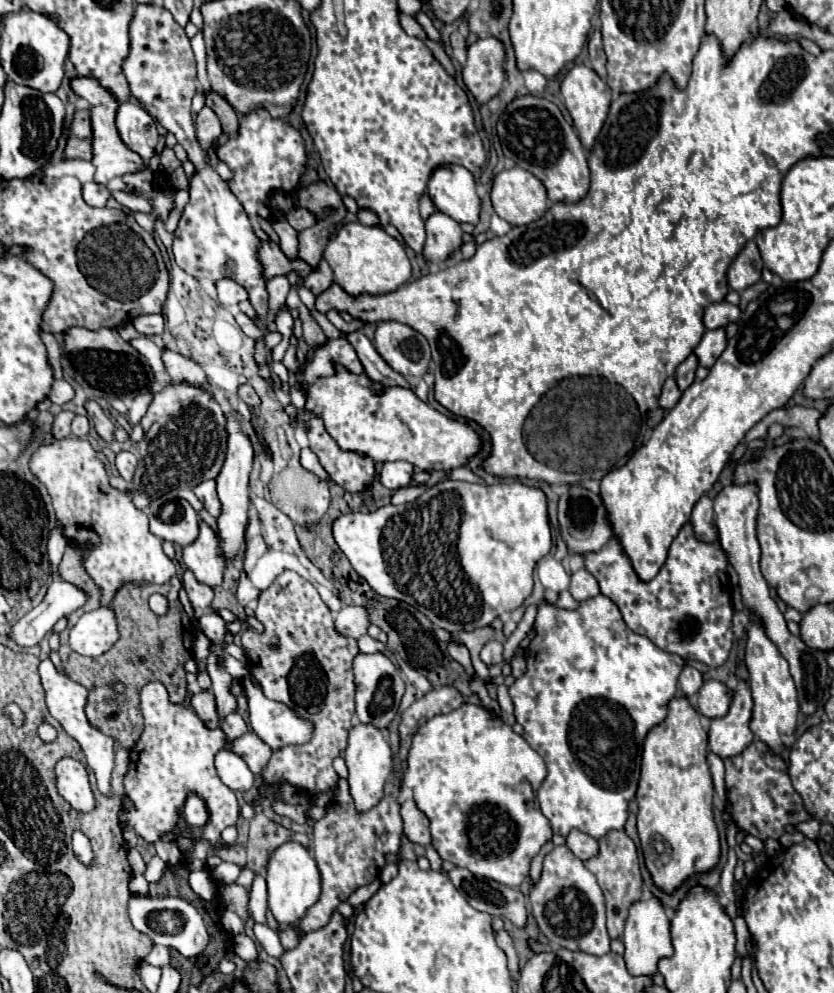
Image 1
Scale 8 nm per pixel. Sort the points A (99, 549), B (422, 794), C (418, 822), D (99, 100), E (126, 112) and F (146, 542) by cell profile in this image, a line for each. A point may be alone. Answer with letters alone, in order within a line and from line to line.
A F
B
C
D
E

